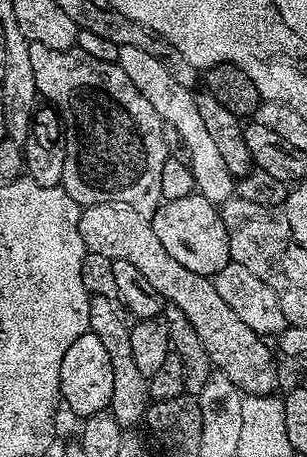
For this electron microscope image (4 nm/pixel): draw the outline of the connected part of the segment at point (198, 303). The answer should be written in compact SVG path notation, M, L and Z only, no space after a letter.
M91 203L79 217L79 237L83 237L86 252L135 265L165 303L183 309L187 321L191 321L195 333L199 333L199 341L203 341L203 349L207 349L207 357L214 368L245 395L271 395L278 390L277 363L273 360L272 349L265 344L268 342L235 317L231 305L219 297L219 289L215 289L210 276L191 273L191 269L179 265L179 261L159 245L150 220L139 217L135 209L122 203Z

